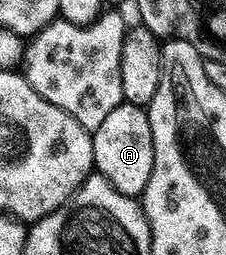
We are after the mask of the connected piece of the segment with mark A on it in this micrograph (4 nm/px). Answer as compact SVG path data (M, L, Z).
M123 101L120 106L108 113L104 125L93 132L94 166L120 193L131 197L141 196L152 177L154 165L154 145L149 114L143 108Z

